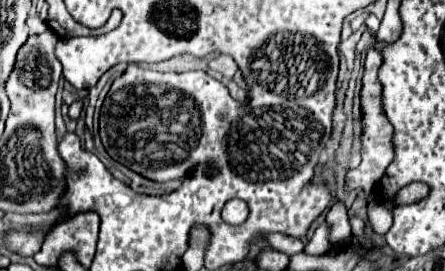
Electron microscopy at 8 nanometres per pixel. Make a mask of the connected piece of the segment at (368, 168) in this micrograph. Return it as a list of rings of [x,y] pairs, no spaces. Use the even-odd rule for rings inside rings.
[[[369,49],[365,57],[365,73],[363,73],[363,87],[361,87],[361,165],[347,173],[345,177],[345,191],[361,189],[365,195],[371,193],[373,185],[383,177],[387,165],[393,161],[393,147],[391,147],[391,135],[393,127],[385,119],[383,107],[381,107],[381,83],[377,79],[377,69],[381,65],[381,55],[375,49]]]

